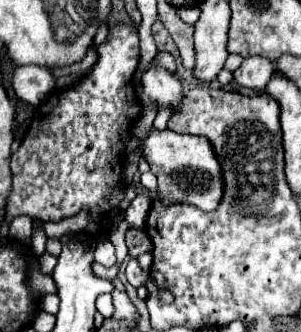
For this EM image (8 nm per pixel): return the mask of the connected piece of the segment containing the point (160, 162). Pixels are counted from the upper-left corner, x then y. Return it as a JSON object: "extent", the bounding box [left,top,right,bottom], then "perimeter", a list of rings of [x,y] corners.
{"extent":[132,129,222,211],"perimeter":[[[150,129],[144,139],[132,137],[132,149],[142,149],[142,157],[148,161],[150,171],[158,175],[158,189],[150,193],[152,201],[162,199],[164,203],[190,203],[202,211],[214,211],[218,207],[222,197],[222,173],[218,167],[218,161],[214,159],[214,151],[210,151],[210,143],[206,137],[194,137],[194,135],[180,135],[174,131],[158,131]]]}

